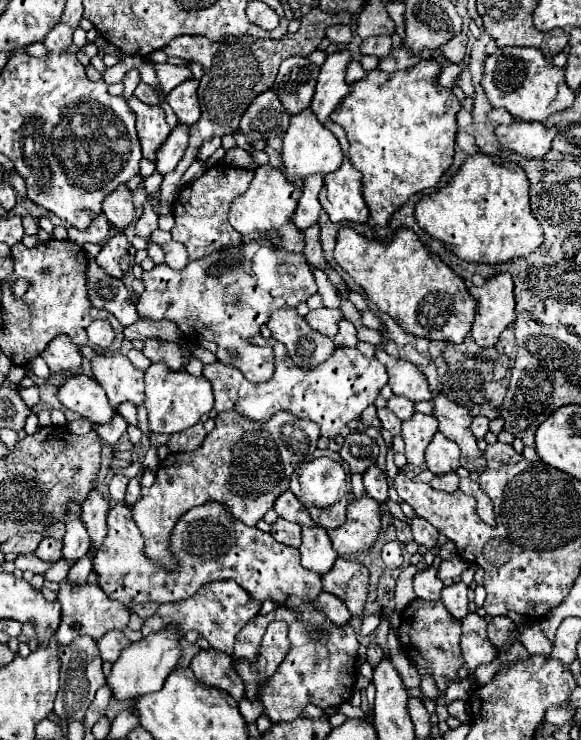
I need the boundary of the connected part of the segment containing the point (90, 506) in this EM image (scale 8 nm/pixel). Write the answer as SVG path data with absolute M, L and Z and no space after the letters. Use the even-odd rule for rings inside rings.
M96 490L90 492L88 500L82 506L80 520L82 520L82 524L84 524L84 528L88 530L88 536L90 536L90 554L92 554L92 560L94 560L94 554L98 552L98 548L100 548L100 544L102 544L106 532L108 532L108 528L106 528L108 508L110 508L108 500L102 494L98 494Z

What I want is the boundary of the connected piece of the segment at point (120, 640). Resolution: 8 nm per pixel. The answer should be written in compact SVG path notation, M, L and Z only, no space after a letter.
M110 630L100 640L96 640L96 644L100 648L100 654L102 654L104 662L116 662L116 658L130 644L130 640L124 636L122 630Z

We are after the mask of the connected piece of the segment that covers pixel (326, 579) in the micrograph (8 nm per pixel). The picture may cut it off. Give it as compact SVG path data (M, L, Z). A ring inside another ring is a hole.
M336 560L322 576L324 592L338 596L352 616L360 616L368 594L368 568L358 560Z

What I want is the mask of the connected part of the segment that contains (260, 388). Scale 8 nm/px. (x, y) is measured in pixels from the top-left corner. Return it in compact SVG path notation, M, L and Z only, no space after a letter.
M260 334L254 336L252 342L258 346L270 346L274 350L272 380L254 384L254 382L248 382L240 370L228 364L214 362L204 366L204 376L212 382L212 390L216 398L214 410L218 414L226 410L234 410L248 420L264 422L268 420L268 416L274 416L276 412L286 410L298 418L314 420L320 426L322 436L336 438L350 420L358 418L368 406L374 404L376 396L380 394L380 388L386 386L388 382L386 368L376 358L362 356L356 348L338 346L326 362L318 364L312 370L304 370L292 362L282 342L274 338L262 338Z

